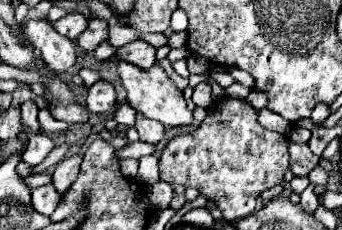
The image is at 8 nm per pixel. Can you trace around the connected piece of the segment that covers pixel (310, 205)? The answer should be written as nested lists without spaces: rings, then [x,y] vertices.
[[[307,186],[305,190],[303,190],[303,194],[301,194],[301,208],[305,210],[305,212],[315,212],[317,210],[317,206],[319,206],[319,200],[317,200],[317,194],[315,194],[315,190],[313,190],[313,186]]]

